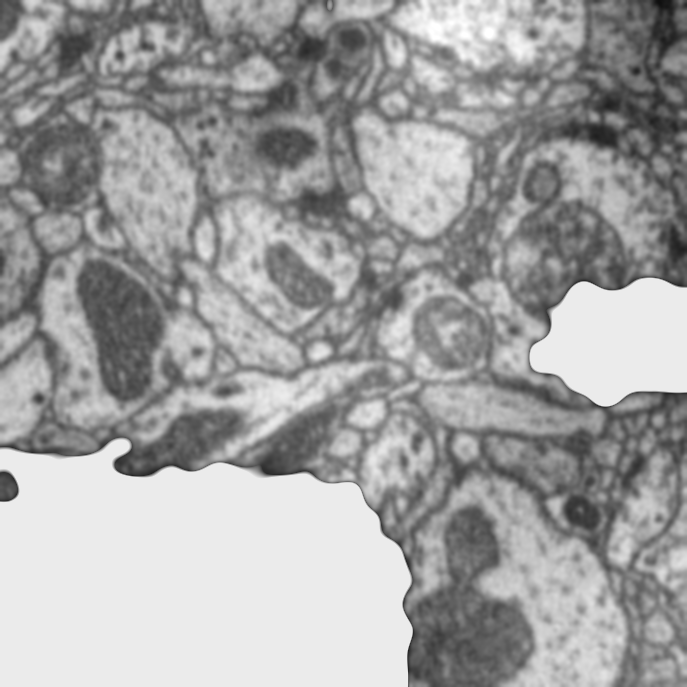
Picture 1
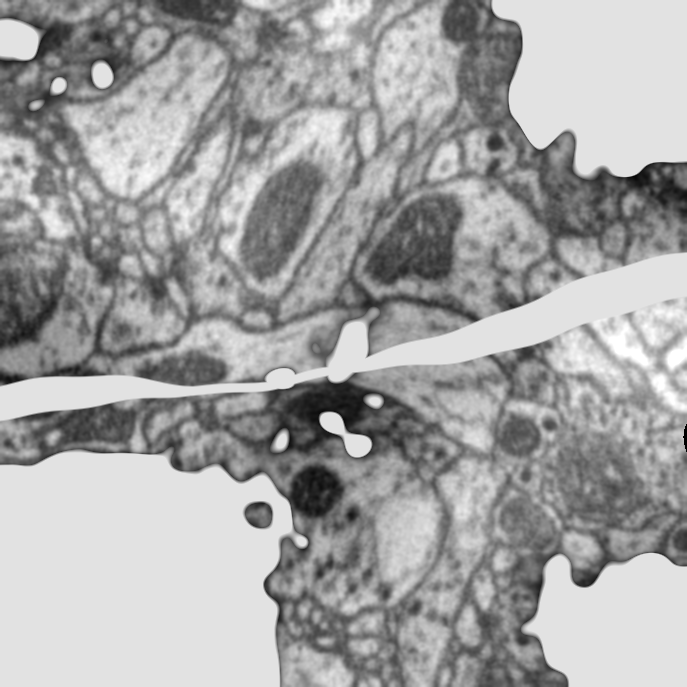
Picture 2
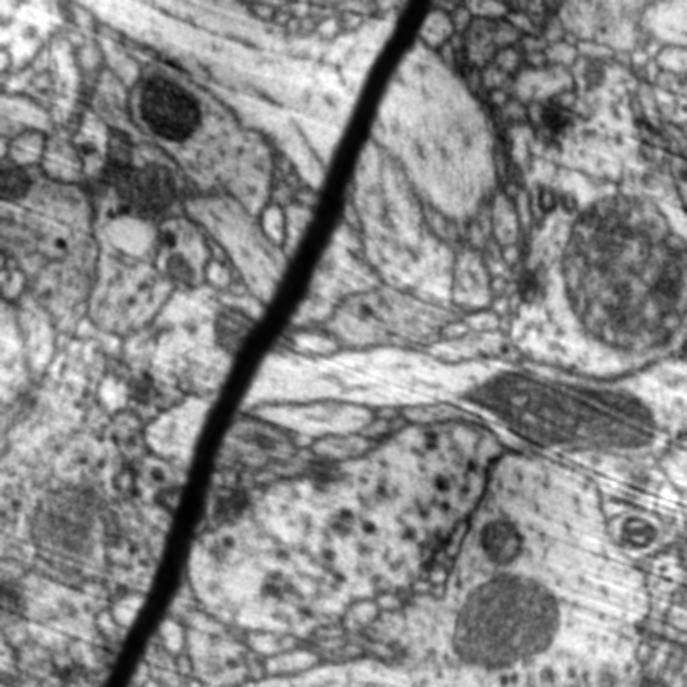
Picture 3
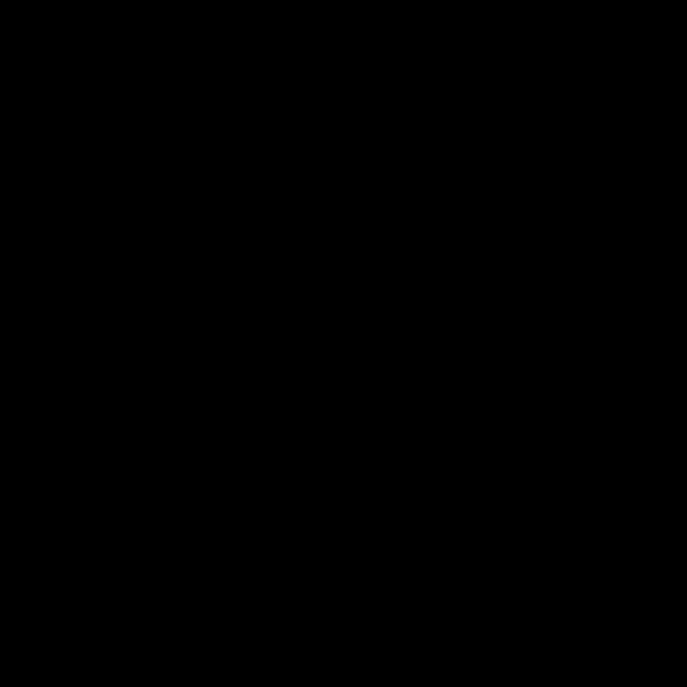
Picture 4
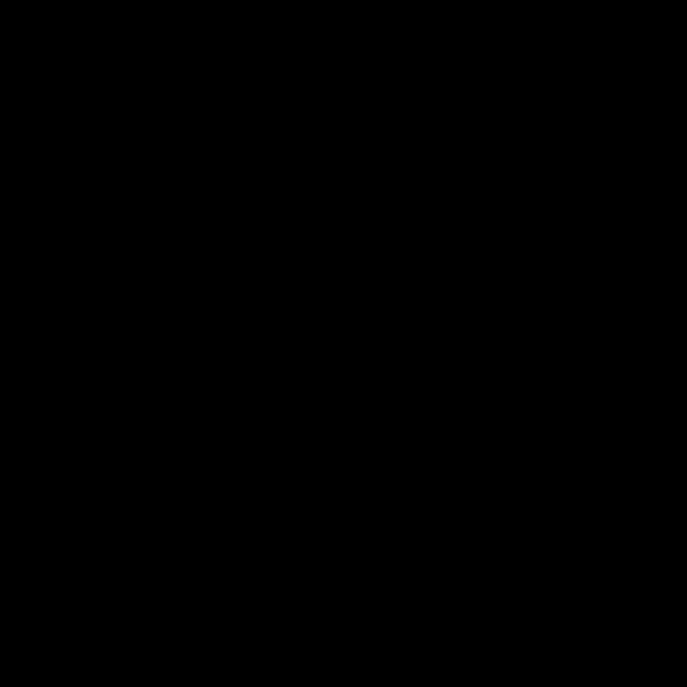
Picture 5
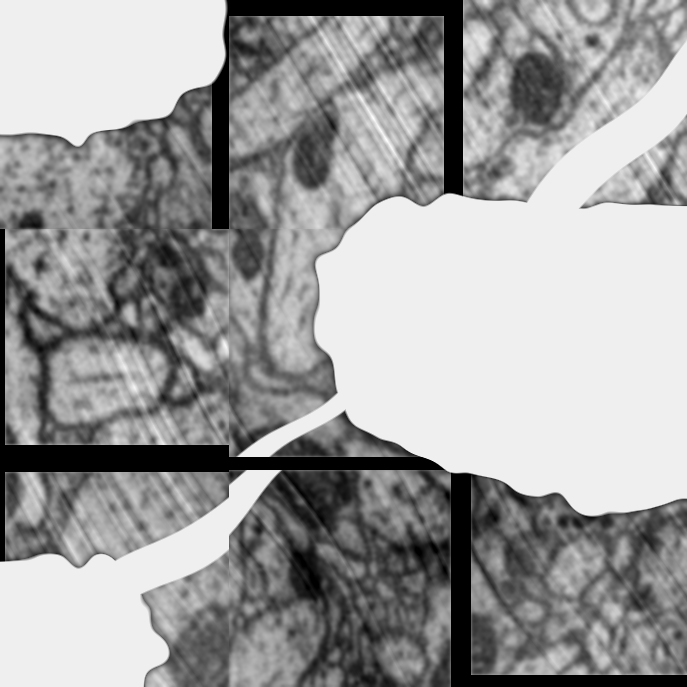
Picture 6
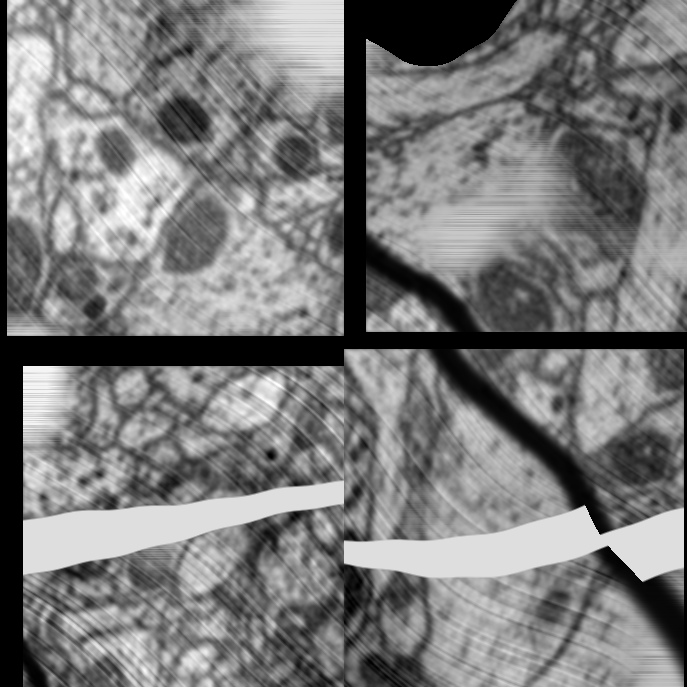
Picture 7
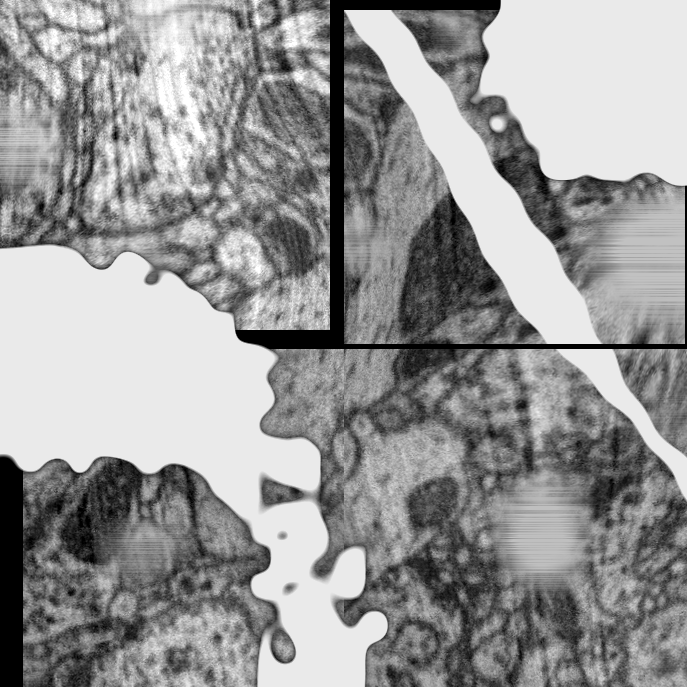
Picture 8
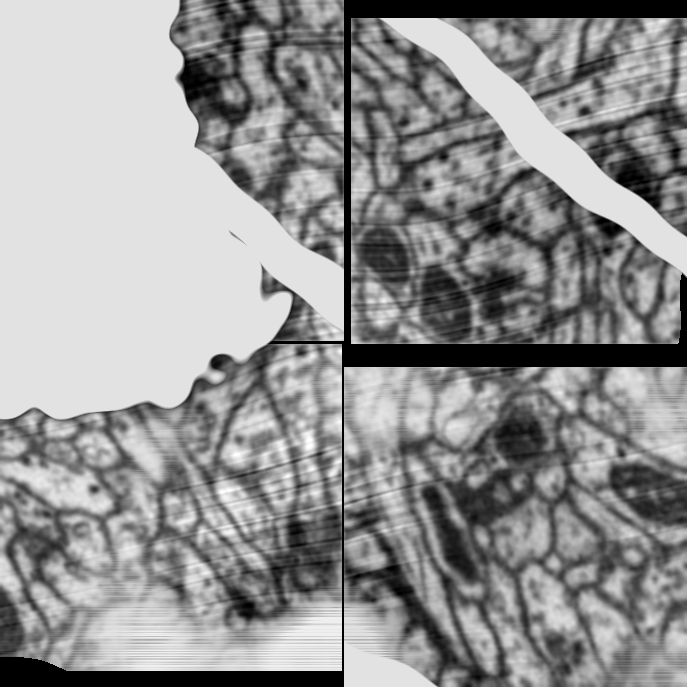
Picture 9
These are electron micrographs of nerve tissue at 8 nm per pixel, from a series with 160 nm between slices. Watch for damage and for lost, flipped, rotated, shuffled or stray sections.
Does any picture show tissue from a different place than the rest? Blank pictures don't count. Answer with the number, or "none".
9

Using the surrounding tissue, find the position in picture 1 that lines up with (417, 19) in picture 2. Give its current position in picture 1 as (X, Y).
(139, 109)

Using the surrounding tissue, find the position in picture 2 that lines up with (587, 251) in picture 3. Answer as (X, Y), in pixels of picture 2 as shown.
(31, 241)

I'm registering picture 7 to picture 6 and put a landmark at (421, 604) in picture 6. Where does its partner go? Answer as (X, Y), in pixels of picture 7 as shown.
(75, 595)

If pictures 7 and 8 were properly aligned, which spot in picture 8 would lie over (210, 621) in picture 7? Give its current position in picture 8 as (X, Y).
(667, 508)

